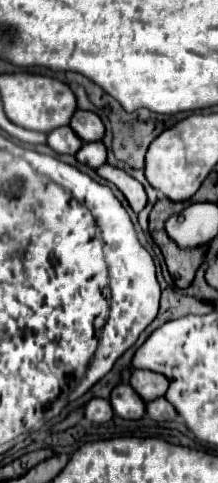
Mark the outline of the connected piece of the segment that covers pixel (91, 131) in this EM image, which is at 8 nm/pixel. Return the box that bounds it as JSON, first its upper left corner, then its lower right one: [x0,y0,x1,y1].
[70,110,104,142]

